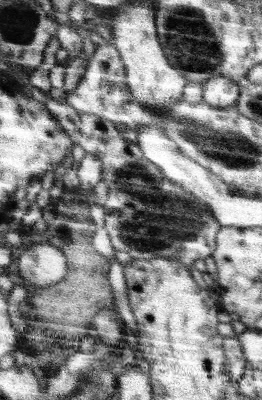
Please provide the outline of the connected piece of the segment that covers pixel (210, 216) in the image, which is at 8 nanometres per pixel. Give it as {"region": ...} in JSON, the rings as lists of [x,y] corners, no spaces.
{"region":[[[53,35],[44,49],[42,63],[29,74],[28,83],[43,98],[45,106],[55,116],[72,142],[80,145],[86,154],[102,159],[102,179],[108,185],[103,206],[105,228],[115,251],[124,251],[133,259],[178,259],[183,267],[191,267],[198,259],[206,259],[215,251],[220,222],[207,203],[169,180],[160,168],[143,154],[139,144],[124,138],[112,120],[102,116],[78,112],[66,100],[56,101],[47,96],[51,89],[50,70],[54,68],[56,52],[61,48],[57,35]]]}

